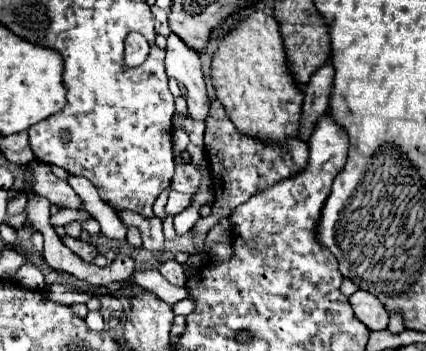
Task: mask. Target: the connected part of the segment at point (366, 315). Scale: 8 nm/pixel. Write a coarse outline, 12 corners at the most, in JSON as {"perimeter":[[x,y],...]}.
{"perimeter":[[369,292],[349,298],[355,316],[371,330],[385,330],[389,314]]}

